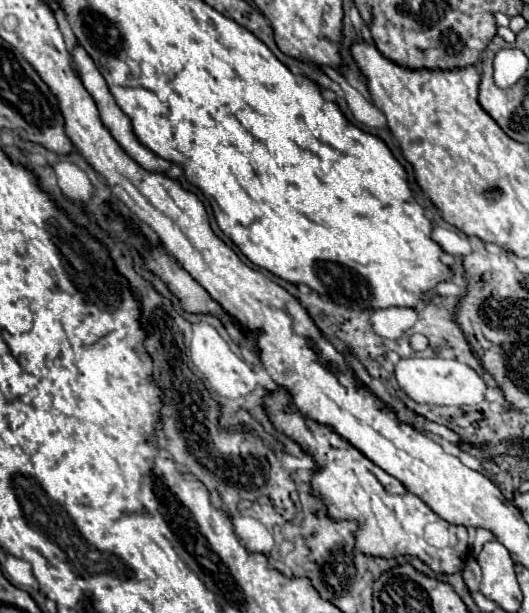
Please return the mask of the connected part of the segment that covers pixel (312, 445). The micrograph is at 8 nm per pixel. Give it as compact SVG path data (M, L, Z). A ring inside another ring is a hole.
M284 390L268 394L266 408L276 428L294 438L314 462L320 464L320 470L312 480L312 492L328 504L330 516L334 520L356 520L360 524L356 532L356 546L360 552L382 558L412 554L430 564L436 572L450 574L462 570L468 556L468 542L462 542L462 526L444 522L444 518L430 506L424 506L416 494L408 492L396 478L372 464L336 432L308 420L298 410L292 410L290 396Z

